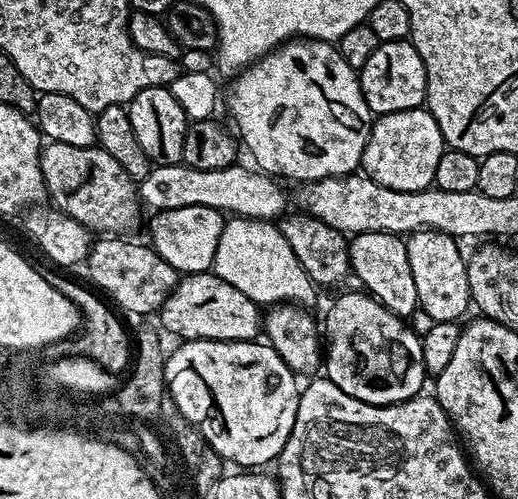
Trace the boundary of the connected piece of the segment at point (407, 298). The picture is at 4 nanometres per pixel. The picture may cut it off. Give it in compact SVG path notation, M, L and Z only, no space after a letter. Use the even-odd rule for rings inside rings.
M361 233L349 243L351 271L370 294L400 317L409 317L419 305L417 285L413 285L413 269L409 269L407 244L398 235L389 233ZM367 286L367 287L366 287Z

